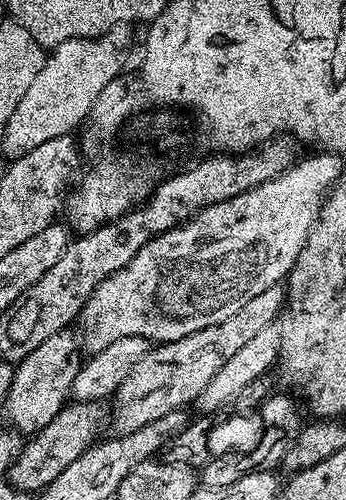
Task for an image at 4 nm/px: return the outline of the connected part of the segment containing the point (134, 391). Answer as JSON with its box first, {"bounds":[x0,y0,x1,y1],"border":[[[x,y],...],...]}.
{"bounds":[108,286,284,435],"border":[[[281,286],[264,289],[257,297],[252,297],[240,313],[228,317],[228,321],[220,321],[220,325],[212,325],[208,329],[200,329],[188,337],[180,337],[180,341],[159,343],[151,346],[139,364],[124,377],[120,389],[116,389],[112,396],[114,411],[109,416],[108,423],[113,434],[124,435],[134,433],[149,422],[157,421],[166,413],[183,410],[188,404],[193,404],[200,397],[200,393],[216,373],[260,329],[275,322],[279,317],[278,310],[284,307],[284,291]]]}

